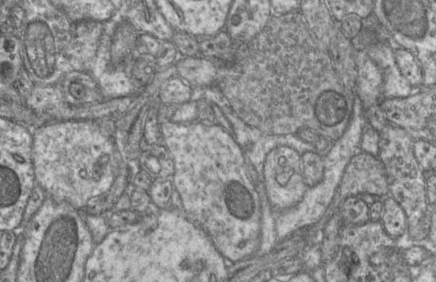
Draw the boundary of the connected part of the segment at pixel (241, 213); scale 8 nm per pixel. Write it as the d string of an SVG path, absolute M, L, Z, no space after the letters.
M167 121L160 124L162 143L174 161L172 183L178 191L184 216L211 240L218 253L235 263L253 256L260 246L261 208L251 182L246 156L235 139L217 123Z

